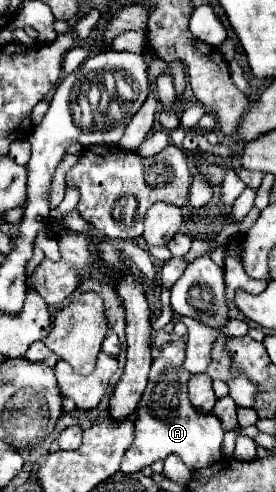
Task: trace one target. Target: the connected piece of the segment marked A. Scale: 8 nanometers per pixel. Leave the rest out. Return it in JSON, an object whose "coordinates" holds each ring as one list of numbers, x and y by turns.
{"coordinates":[[185,342,165,344,151,366,149,384,139,402,139,414,135,422,133,446,125,452,121,472,139,472,143,466,151,466,155,460,165,460,169,454,179,454,189,470,199,470,215,464,223,458,223,426,213,414,201,414,187,398,187,374,181,364,185,358]]}

